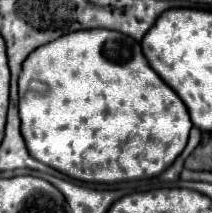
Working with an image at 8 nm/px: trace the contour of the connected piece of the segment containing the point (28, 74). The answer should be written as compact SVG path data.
M110 29L72 31L28 55L18 79L20 130L40 163L86 183L120 183L164 173L184 151L192 129L180 97L148 65L138 41Z

